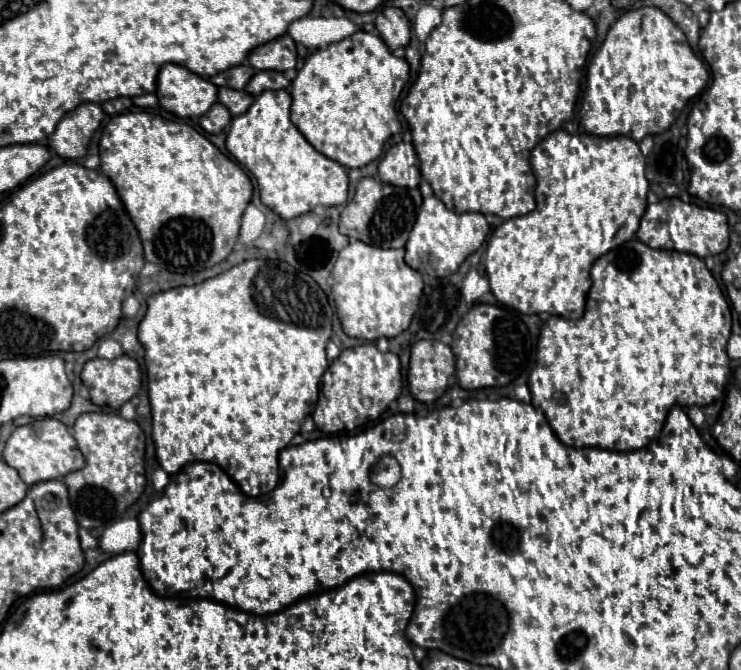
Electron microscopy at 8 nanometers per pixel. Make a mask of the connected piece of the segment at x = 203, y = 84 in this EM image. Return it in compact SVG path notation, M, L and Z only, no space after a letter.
M164 64L158 72L158 78L156 78L156 96L158 96L158 102L164 110L176 114L178 118L190 118L190 116L202 116L210 110L210 106L218 100L218 88L200 78L198 74L186 70L184 66L178 66L178 64Z

